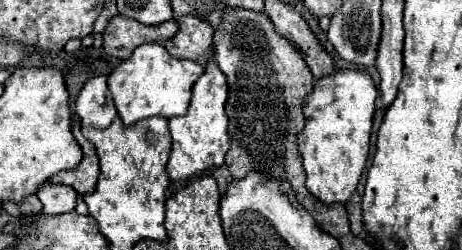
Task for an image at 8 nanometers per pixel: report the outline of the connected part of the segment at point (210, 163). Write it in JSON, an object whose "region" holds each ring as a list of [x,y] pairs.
{"region":[[[211,60],[211,64],[205,68],[201,78],[193,86],[193,98],[191,98],[187,116],[177,116],[177,118],[169,120],[169,128],[173,134],[173,150],[171,150],[169,162],[167,162],[167,176],[171,182],[189,180],[197,174],[209,172],[223,164],[225,154],[229,150],[225,96],[227,96],[225,76],[221,76],[221,70]]]}

